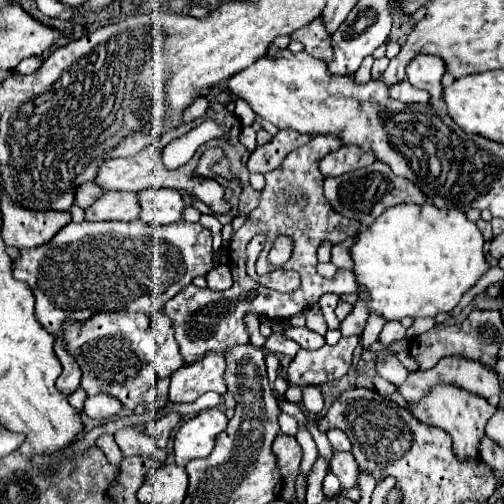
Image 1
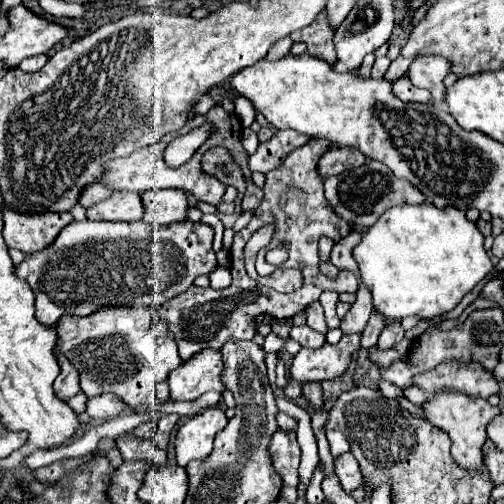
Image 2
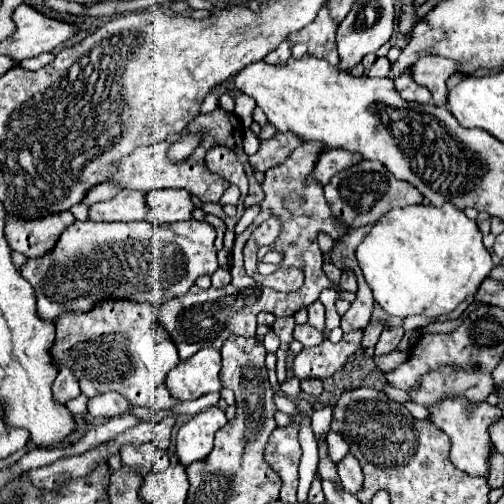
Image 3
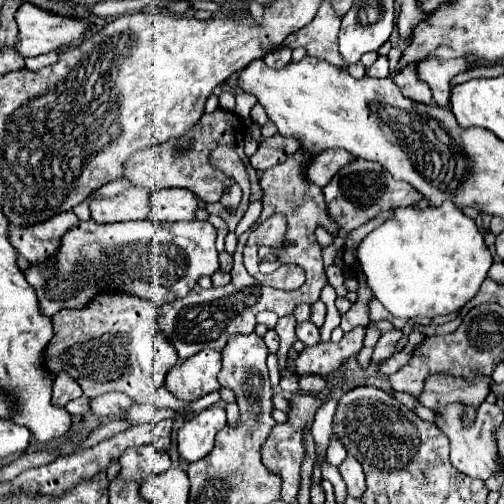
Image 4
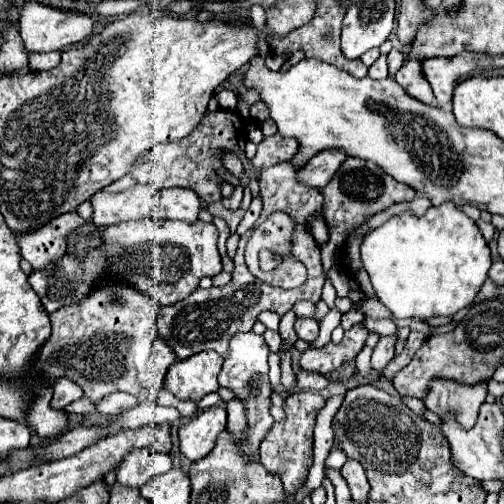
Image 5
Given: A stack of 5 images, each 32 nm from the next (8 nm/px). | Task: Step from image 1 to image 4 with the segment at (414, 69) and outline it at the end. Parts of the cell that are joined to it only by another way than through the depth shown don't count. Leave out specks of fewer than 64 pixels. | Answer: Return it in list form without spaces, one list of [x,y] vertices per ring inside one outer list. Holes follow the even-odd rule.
[[[428,56],[416,64],[416,74],[432,90],[438,106],[446,106],[450,100],[450,80],[452,76],[466,72],[466,60],[444,60],[438,56]]]

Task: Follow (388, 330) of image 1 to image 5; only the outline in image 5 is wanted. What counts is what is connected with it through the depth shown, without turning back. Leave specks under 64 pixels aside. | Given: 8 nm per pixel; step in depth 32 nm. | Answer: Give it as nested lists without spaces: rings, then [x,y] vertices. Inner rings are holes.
[[[390,334],[390,336],[382,336],[380,342],[376,344],[374,354],[372,354],[372,368],[376,372],[382,372],[382,368],[392,360],[396,340],[398,340],[398,334]]]

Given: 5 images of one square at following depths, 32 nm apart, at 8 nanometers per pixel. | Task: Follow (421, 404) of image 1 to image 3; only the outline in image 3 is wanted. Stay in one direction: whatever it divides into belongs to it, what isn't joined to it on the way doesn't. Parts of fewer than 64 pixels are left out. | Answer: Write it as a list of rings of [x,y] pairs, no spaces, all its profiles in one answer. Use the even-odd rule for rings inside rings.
[[[444,398],[436,404],[428,406],[430,422],[434,422],[440,430],[444,430],[452,440],[450,460],[456,468],[460,468],[466,474],[472,476],[488,476],[490,472],[490,436],[488,426],[496,422],[502,416],[502,410],[498,406],[490,406],[488,402],[468,402],[466,398]]]

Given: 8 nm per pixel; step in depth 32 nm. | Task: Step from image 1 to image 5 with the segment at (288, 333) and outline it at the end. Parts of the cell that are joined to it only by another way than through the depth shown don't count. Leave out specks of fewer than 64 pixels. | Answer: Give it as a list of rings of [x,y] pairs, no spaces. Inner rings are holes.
[[[304,318],[304,320],[296,320],[294,324],[296,328],[296,334],[300,340],[312,344],[316,338],[318,338],[318,322],[312,320],[312,318]]]

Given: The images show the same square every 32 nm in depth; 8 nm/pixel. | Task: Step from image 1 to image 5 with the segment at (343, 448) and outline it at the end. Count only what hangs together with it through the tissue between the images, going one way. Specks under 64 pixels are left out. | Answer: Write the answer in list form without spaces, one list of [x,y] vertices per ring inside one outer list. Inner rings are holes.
[[[332,444],[332,450],[326,458],[326,466],[328,468],[340,468],[344,462],[346,462],[346,454],[342,452],[342,448],[338,444]]]

